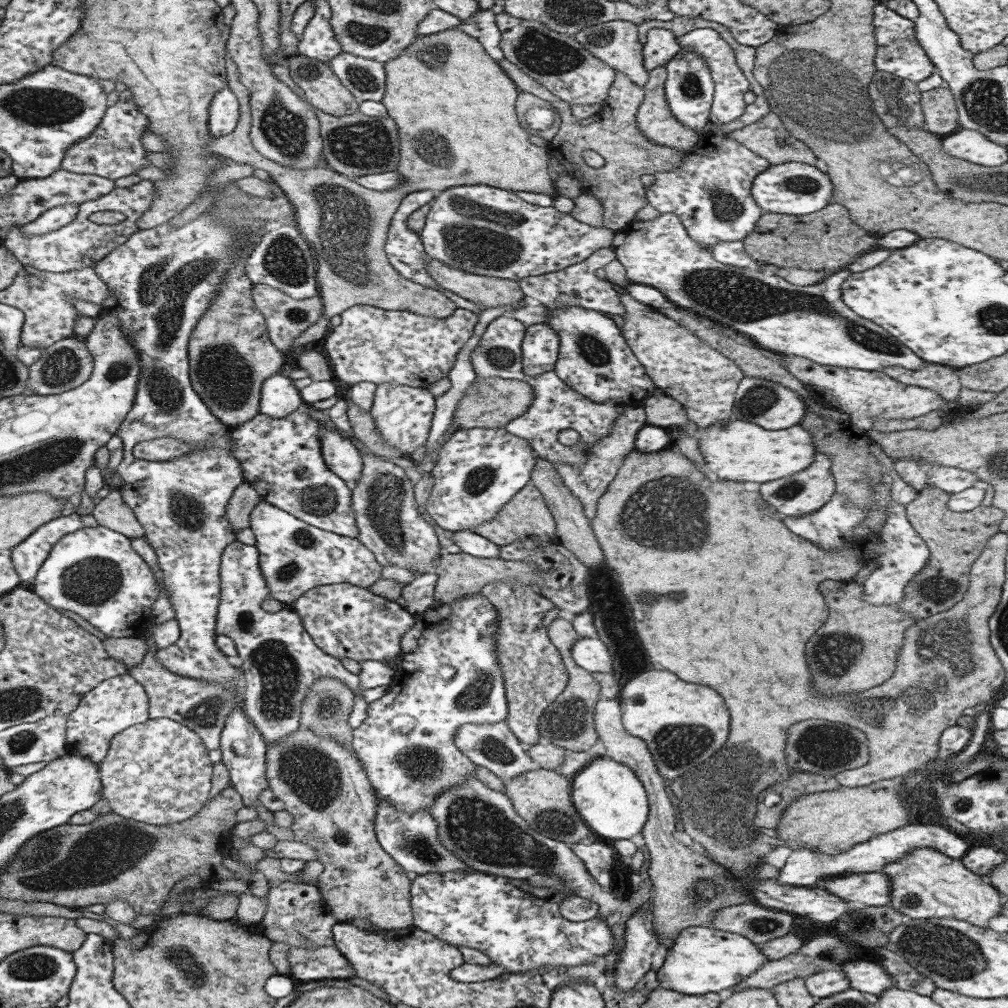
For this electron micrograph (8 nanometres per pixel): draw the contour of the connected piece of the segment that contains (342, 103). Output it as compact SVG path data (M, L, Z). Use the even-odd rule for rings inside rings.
M296 54L287 58L286 65L292 80L304 90L305 98L311 106L332 116L353 115L359 110L359 100L342 84L327 63Z

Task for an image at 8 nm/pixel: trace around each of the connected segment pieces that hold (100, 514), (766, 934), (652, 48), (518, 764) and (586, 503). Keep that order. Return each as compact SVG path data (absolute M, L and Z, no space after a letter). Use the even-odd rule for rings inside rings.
M111 490L109 494L95 502L93 516L100 526L118 531L131 538L145 538L144 527L138 522L131 506L126 504L120 490Z
M756 902L718 909L710 927L741 934L752 943L768 942L792 930L792 913L764 908Z
M668 29L650 30L647 34L647 44L643 45L643 63L646 70L652 70L666 64L676 53L675 36Z
M507 721L495 723L466 723L458 728L455 734L455 745L475 765L483 766L499 776L505 783L519 774L539 768L530 755L520 747L520 741L510 730Z
M626 407L624 409L625 411L617 416L612 432L591 446L587 452L586 463L582 467L574 467L574 465L566 463L552 463L558 476L563 478L563 483L570 489L570 492L582 501L585 515L589 519L595 517L599 498L606 492L614 477L618 475L624 459L635 450L637 432L647 424L643 407Z

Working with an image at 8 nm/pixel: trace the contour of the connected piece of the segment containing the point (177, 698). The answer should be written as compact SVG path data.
M146 641L148 650L144 660L128 673L142 684L149 696L149 718L175 720L196 732L209 751L220 748L221 732L232 706L235 705L235 694L218 683L171 673L155 658L155 653L159 650L158 645Z

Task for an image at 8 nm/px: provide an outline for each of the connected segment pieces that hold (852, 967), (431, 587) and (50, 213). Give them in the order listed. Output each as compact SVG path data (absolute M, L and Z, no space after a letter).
M861 957L850 959L839 968L849 980L852 989L870 992L879 996L890 987L896 987L891 976L877 962L865 961Z
M434 571L418 575L410 584L407 584L401 592L402 598L408 606L405 610L410 614L424 613L432 605L436 604L435 586L437 574Z
M75 202L51 208L44 214L41 214L36 220L20 226L21 232L23 232L25 236L54 232L70 224L77 217L76 214L78 211L79 205Z

